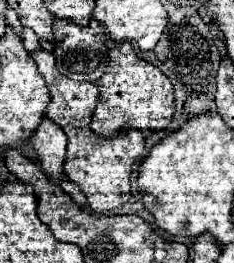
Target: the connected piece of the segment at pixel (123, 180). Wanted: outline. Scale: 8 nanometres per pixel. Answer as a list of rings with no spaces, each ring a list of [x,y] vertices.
[[[46,50],[32,52],[34,62],[40,68],[42,78],[50,90],[52,102],[46,108],[46,116],[56,122],[64,134],[68,136],[68,152],[64,172],[66,176],[82,188],[90,208],[96,214],[106,214],[130,198],[130,176],[136,162],[144,156],[144,136],[140,130],[130,130],[124,136],[100,138],[90,132],[90,120],[94,114],[94,106],[98,106],[98,86],[94,82],[74,82],[62,76],[54,64],[54,56]]]

